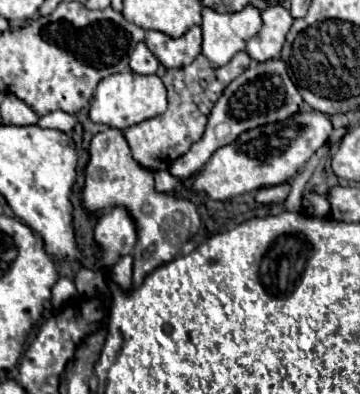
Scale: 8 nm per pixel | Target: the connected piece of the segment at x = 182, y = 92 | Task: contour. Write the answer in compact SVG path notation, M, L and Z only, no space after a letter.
M239 52L223 68L211 68L209 60L203 54L199 54L189 66L177 68L177 70L167 70L163 76L163 84L167 88L167 100L169 100L167 110L161 116L155 116L151 120L135 124L123 132L127 144L133 152L133 158L143 168L157 172L157 170L167 170L179 156L187 154L191 144L201 138L207 118L209 118L209 112L211 112L213 104L217 102L217 98L223 94L225 86L233 78L241 76L247 70L249 62L251 62L249 56L245 52Z

